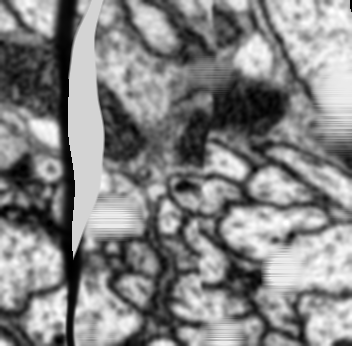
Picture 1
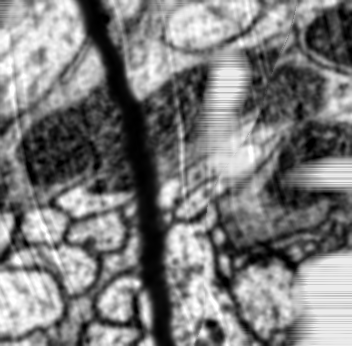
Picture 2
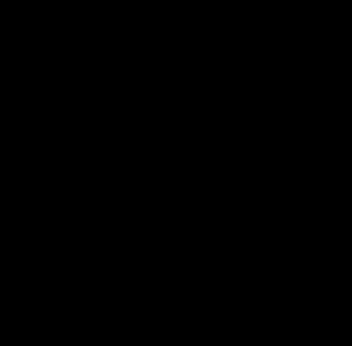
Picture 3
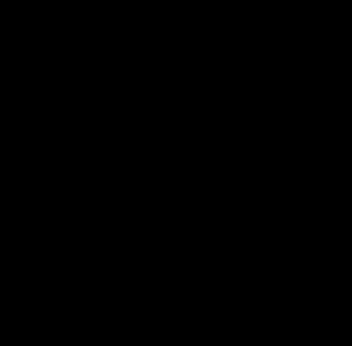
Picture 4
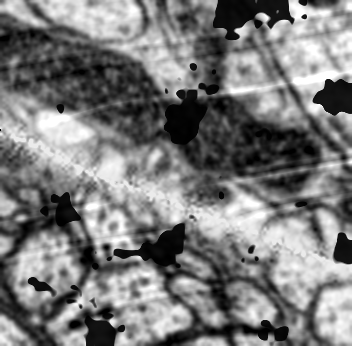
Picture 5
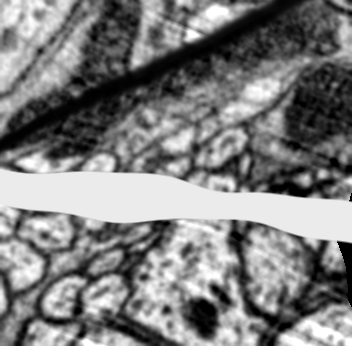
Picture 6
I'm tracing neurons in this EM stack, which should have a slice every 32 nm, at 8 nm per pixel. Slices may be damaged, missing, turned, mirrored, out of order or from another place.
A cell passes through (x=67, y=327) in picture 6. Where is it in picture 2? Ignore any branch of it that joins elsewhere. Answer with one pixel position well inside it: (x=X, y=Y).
(x=98, y=337)

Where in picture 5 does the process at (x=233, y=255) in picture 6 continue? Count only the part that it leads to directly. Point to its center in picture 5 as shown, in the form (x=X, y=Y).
(x=126, y=309)

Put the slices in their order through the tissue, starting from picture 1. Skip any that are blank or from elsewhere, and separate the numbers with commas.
1, 5, 2, 6

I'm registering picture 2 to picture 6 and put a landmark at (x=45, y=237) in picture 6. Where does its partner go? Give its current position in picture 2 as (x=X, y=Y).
(x=92, y=241)

